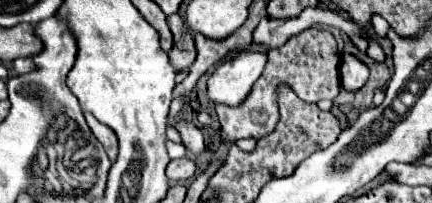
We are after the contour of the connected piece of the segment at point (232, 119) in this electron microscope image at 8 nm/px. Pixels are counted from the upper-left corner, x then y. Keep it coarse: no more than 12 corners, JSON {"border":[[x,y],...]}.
{"border":[[305,29],[269,49],[237,107],[217,105],[221,141],[261,139],[279,121],[277,89],[335,99],[341,51]]}

